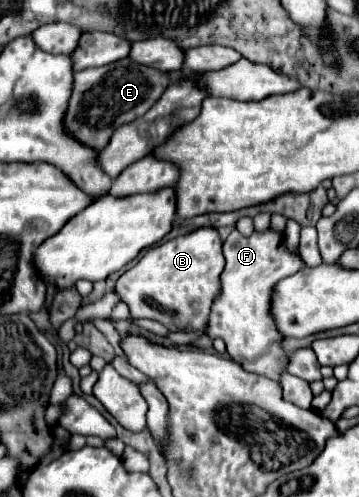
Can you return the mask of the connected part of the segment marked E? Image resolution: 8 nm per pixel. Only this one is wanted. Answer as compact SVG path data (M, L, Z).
M128 58L102 68L88 68L76 72L72 96L68 100L68 108L62 120L64 130L80 144L94 150L102 150L118 126L132 122L144 112L148 112L166 88L168 86L166 82L162 82L160 70L154 70L150 66L138 66Z

